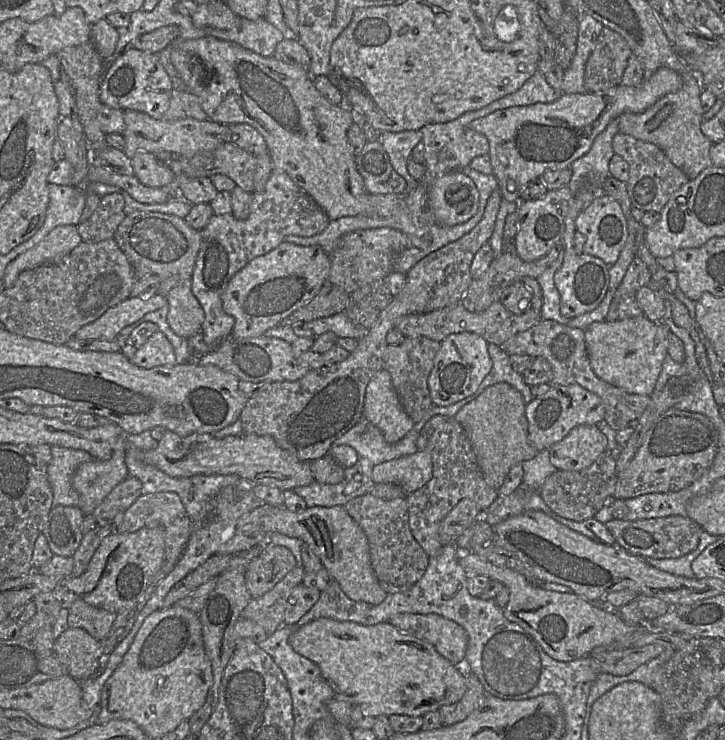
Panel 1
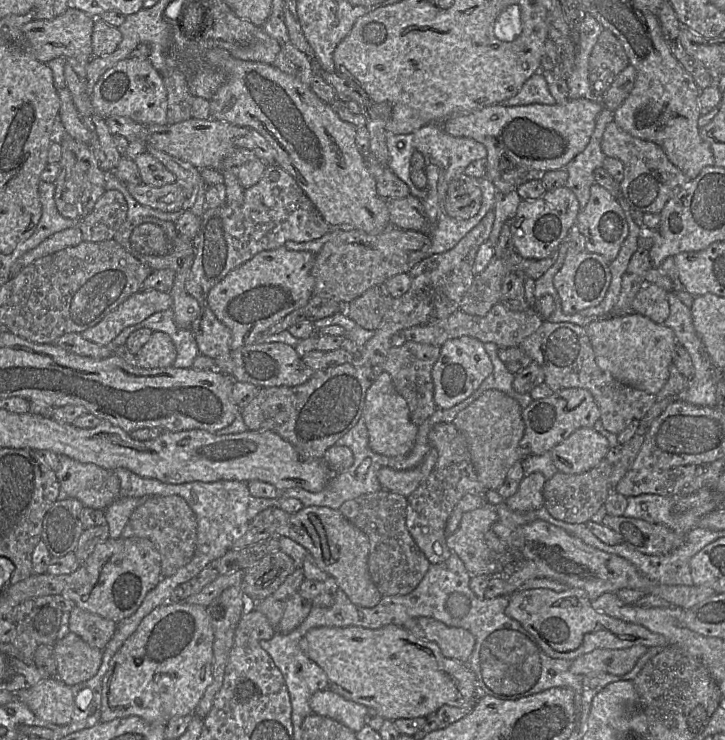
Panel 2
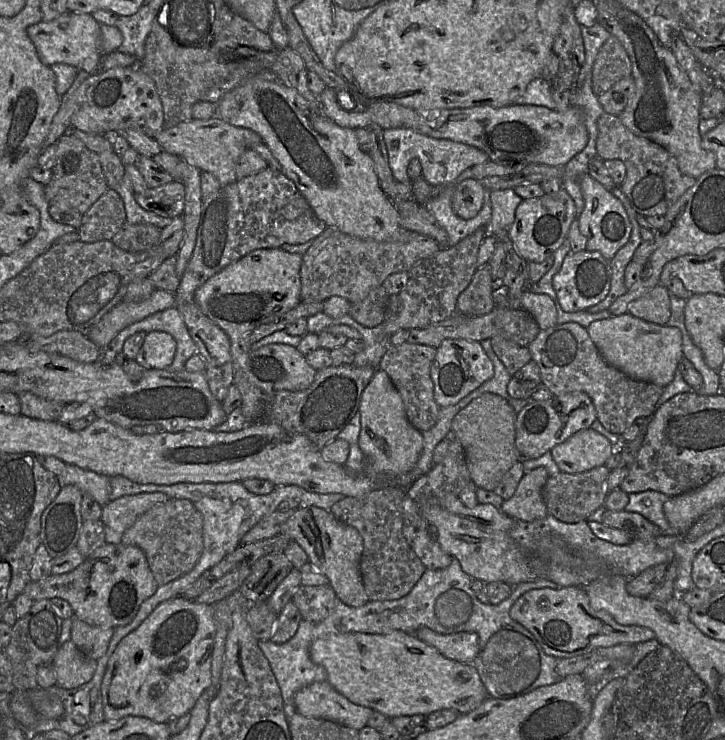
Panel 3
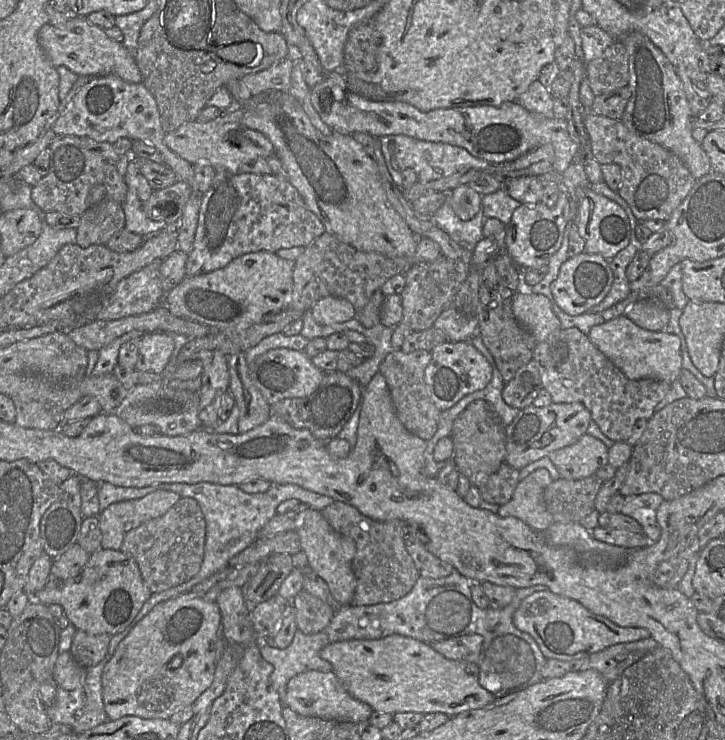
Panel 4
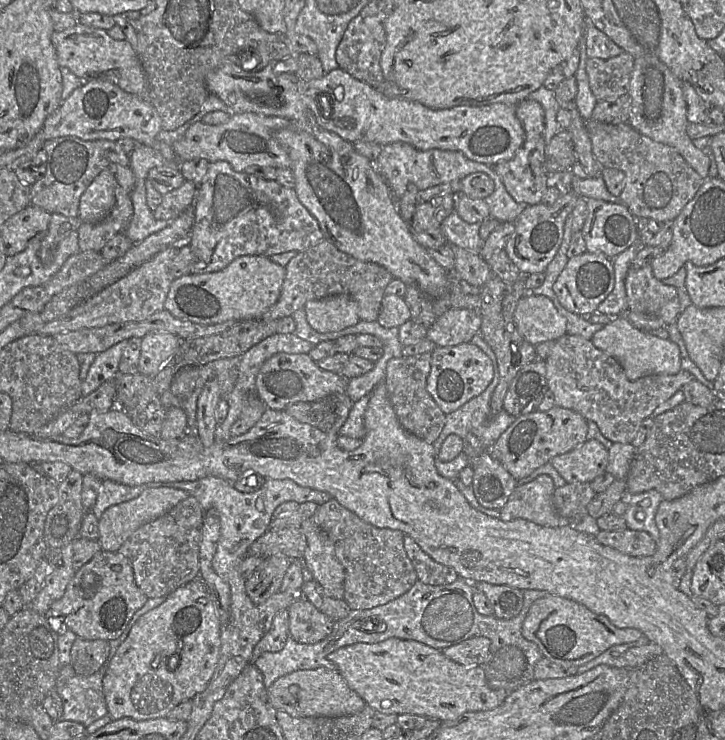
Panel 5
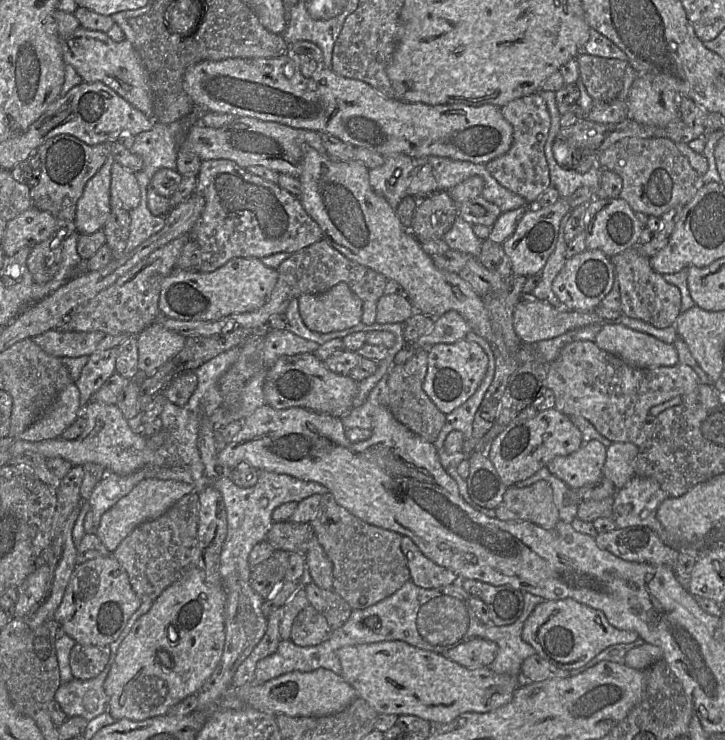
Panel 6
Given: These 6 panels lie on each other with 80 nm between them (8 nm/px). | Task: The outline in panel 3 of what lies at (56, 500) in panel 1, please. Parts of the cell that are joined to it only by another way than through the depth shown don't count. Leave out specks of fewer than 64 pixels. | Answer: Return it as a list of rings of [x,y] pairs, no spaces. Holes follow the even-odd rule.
[[[66,464],[64,471],[57,476],[60,487],[74,485],[83,494],[90,495],[101,506],[110,501],[110,477],[91,470],[80,468],[73,464]]]

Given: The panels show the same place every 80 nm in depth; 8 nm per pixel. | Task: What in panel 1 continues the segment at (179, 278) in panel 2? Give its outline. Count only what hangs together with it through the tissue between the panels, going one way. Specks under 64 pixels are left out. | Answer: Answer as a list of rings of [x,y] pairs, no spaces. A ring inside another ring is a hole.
[[[186,279],[174,286],[168,293],[167,321],[173,332],[189,338],[201,331],[204,311],[191,290],[192,279]]]

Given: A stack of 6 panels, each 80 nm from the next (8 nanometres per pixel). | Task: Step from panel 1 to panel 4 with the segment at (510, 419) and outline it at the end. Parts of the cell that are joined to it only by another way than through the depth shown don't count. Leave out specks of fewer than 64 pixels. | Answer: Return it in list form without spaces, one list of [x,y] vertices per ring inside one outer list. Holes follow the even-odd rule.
[[[476,400],[455,419],[452,434],[449,436],[454,444],[454,460],[459,471],[474,486],[479,486],[496,472],[506,458],[506,427],[499,415],[485,400]]]

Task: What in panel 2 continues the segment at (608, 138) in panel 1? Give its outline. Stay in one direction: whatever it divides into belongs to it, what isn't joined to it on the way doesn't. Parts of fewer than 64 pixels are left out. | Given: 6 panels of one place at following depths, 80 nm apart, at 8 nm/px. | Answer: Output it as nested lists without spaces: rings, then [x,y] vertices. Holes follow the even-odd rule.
[[[604,107],[596,119],[588,145],[565,167],[568,173],[565,186],[576,196],[580,210],[584,209],[590,198],[590,188],[595,183],[594,171],[603,166],[606,158],[601,149],[601,141],[605,128],[611,121],[614,121],[613,112]]]

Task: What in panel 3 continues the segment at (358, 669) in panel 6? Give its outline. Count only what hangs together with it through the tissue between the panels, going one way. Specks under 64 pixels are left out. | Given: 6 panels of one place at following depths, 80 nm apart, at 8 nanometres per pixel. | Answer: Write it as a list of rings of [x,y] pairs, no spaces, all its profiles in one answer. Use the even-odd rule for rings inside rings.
[[[394,630],[387,634],[328,634],[312,642],[309,654],[315,664],[327,671],[327,681],[336,691],[352,703],[369,707],[389,719],[415,714],[428,715],[445,708],[465,714],[476,709],[485,699],[496,698],[482,686],[479,672],[473,663],[462,663],[445,657],[414,633]]]

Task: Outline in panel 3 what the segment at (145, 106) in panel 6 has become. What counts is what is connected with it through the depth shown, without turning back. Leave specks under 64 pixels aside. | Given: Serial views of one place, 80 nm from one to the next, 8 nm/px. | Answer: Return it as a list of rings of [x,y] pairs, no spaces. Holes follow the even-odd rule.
[[[66,11],[51,21],[40,21],[27,28],[40,61],[48,66],[64,63],[77,70],[92,71],[98,64],[100,52],[100,24],[89,13]]]

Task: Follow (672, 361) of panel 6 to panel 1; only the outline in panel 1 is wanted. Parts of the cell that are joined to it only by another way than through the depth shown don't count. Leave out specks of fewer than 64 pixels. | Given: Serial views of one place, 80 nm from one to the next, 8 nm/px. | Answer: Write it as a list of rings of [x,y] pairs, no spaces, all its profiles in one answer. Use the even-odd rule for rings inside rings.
[[[645,315],[615,321],[599,321],[590,324],[584,331],[590,365],[594,373],[603,381],[631,394],[650,396],[661,372],[667,352],[669,328],[663,323],[655,323]]]

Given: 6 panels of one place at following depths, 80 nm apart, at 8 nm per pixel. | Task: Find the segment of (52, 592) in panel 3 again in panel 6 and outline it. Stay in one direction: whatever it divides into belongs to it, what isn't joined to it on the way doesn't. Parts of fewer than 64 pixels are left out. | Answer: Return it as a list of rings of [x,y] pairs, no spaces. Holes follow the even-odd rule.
[[[110,554],[76,565],[52,619],[58,621],[65,634],[76,643],[105,646],[117,639],[141,603],[131,587],[127,572]]]

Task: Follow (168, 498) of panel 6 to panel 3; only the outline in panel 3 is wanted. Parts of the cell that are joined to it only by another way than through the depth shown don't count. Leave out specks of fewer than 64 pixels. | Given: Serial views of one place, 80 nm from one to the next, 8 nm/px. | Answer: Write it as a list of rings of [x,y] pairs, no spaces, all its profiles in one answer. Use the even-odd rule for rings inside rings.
[[[162,492],[125,495],[110,500],[102,507],[100,520],[105,528],[105,542],[119,544],[124,531],[136,519],[157,503],[164,502],[168,496]]]

